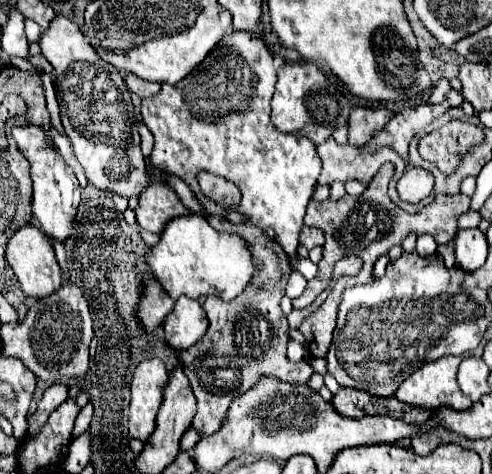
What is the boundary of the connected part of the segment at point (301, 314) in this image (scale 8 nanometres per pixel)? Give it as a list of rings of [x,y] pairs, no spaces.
[[[309,305],[309,307],[305,307],[305,309],[295,309],[295,311],[291,311],[289,313],[289,325],[295,329],[295,327],[299,327],[301,325],[301,321],[307,317],[307,315],[311,315],[313,311],[315,311],[317,307],[315,305]]]

